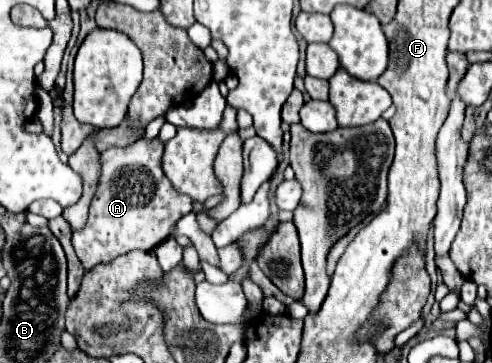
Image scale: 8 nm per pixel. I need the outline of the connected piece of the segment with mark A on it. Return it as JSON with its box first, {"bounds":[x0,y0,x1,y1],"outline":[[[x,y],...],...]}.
{"bounds":[72,139,194,269],"outline":[[[138,139],[136,143],[130,143],[126,147],[112,147],[100,155],[102,177],[90,205],[88,221],[80,231],[74,231],[72,235],[72,245],[84,269],[92,269],[98,263],[110,263],[116,257],[126,255],[128,251],[134,251],[134,249],[140,249],[140,251],[154,249],[158,243],[162,243],[172,235],[176,223],[184,215],[194,211],[194,199],[174,191],[174,187],[162,173],[162,167],[160,167],[162,151],[164,151],[164,145],[158,139],[152,139],[152,141]]]}

